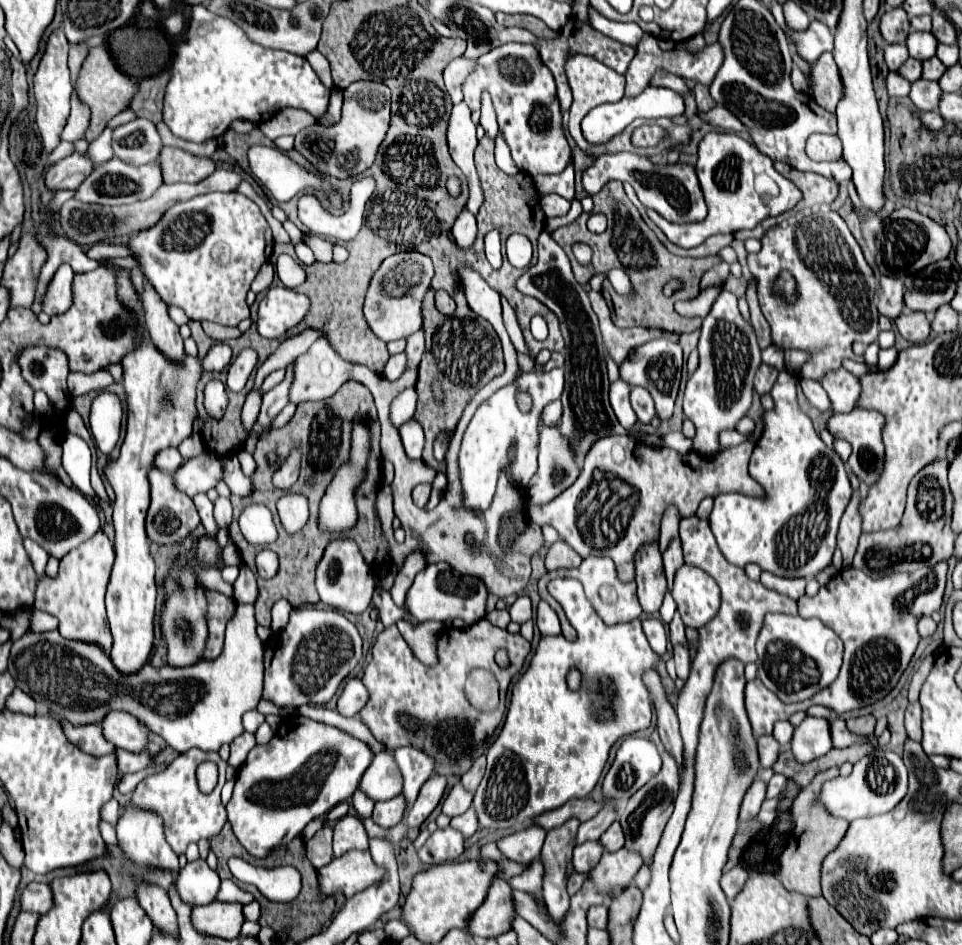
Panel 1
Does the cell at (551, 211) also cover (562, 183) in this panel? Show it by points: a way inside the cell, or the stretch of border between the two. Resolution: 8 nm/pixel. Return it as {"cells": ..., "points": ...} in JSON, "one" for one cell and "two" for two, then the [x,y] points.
{"cells":"two","points":[[540,196],[544,196],[545,194],[557,193],[558,195],[570,199]]}

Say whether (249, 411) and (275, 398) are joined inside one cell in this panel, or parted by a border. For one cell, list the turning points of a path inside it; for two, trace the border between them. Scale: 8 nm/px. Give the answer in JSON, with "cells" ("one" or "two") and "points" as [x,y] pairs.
{"cells":"two","points":[[253,432],[254,424],[256,423],[260,415],[261,405],[259,403]]}

